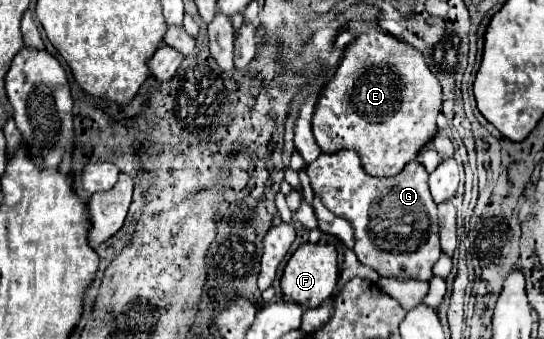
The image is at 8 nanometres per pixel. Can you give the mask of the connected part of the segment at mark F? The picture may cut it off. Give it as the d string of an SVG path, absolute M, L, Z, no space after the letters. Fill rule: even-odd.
M303 243L297 247L297 251L291 255L283 269L281 277L281 291L287 301L293 301L301 307L315 309L323 301L327 301L337 285L339 279L339 263L337 263L337 249L333 245L319 245L319 243Z

